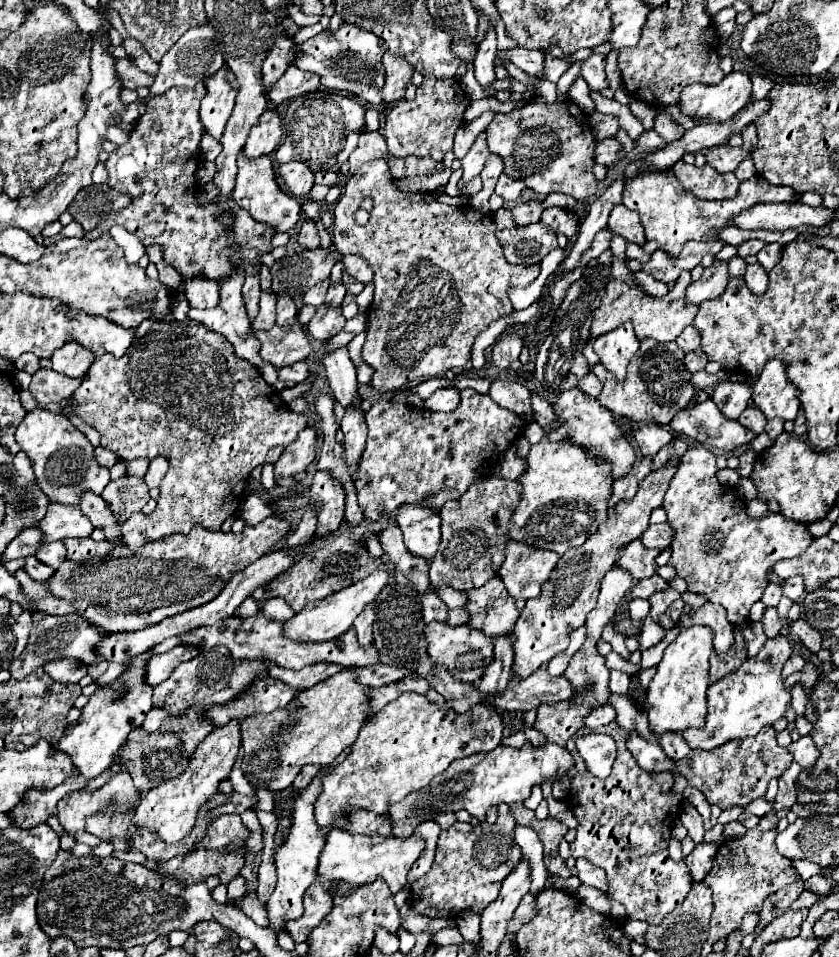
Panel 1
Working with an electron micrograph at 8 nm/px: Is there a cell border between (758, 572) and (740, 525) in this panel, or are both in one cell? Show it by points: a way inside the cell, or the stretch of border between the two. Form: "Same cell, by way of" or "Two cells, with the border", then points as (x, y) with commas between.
Same cell, by way of (747, 548)

